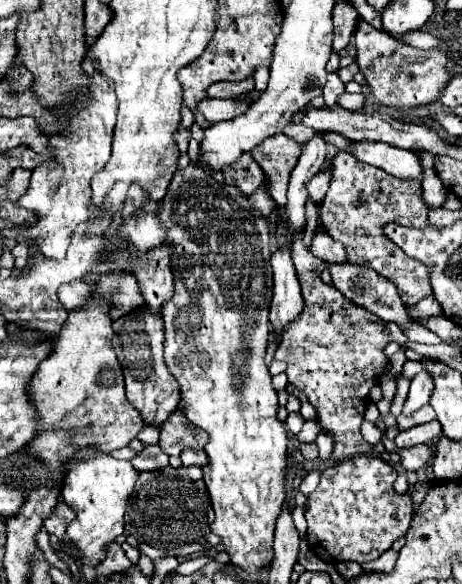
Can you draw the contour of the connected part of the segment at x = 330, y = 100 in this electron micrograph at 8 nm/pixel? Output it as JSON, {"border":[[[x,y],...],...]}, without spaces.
{"border":[[[330,73],[328,75],[328,81],[322,89],[322,95],[324,95],[324,103],[330,107],[330,105],[336,105],[336,97],[344,93],[344,83],[342,79],[336,75],[336,73]]]}

